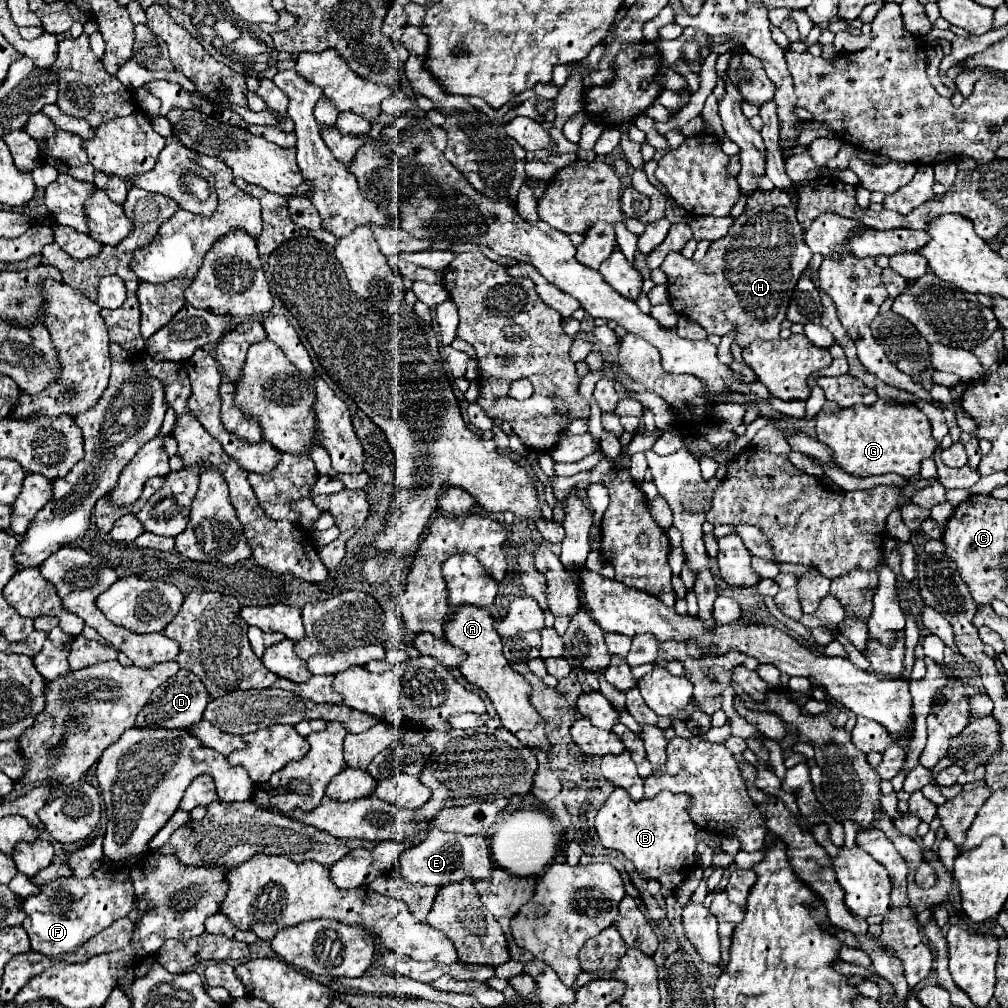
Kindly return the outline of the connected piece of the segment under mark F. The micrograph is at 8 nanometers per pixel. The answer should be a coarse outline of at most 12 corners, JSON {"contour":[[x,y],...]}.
{"contour":[[124,870],[72,876],[24,900],[34,952],[54,958],[128,916]]}

